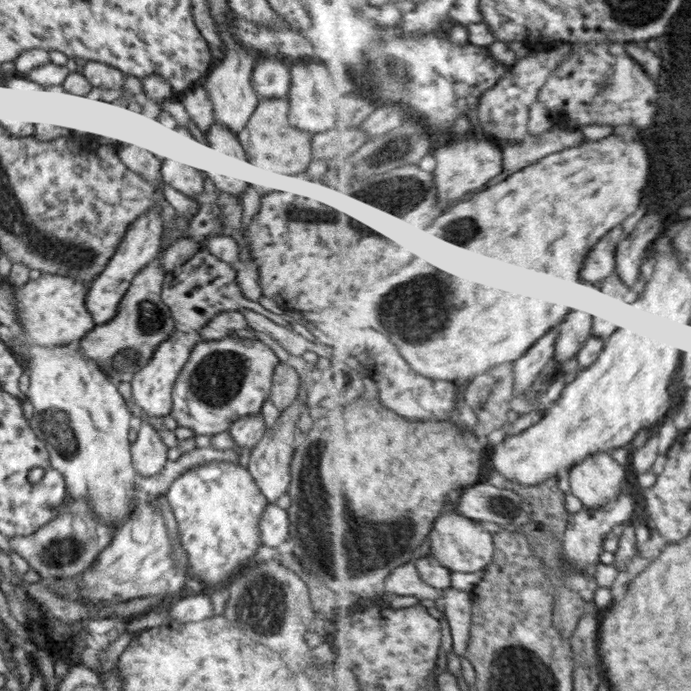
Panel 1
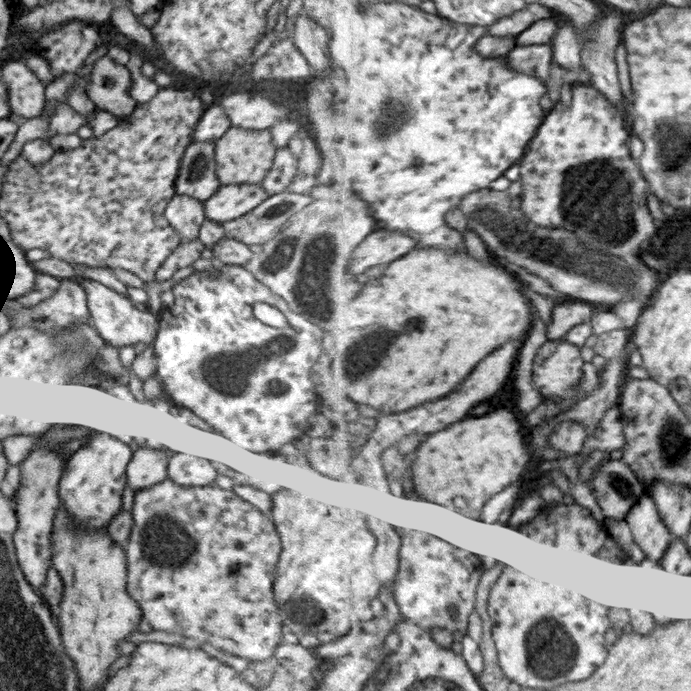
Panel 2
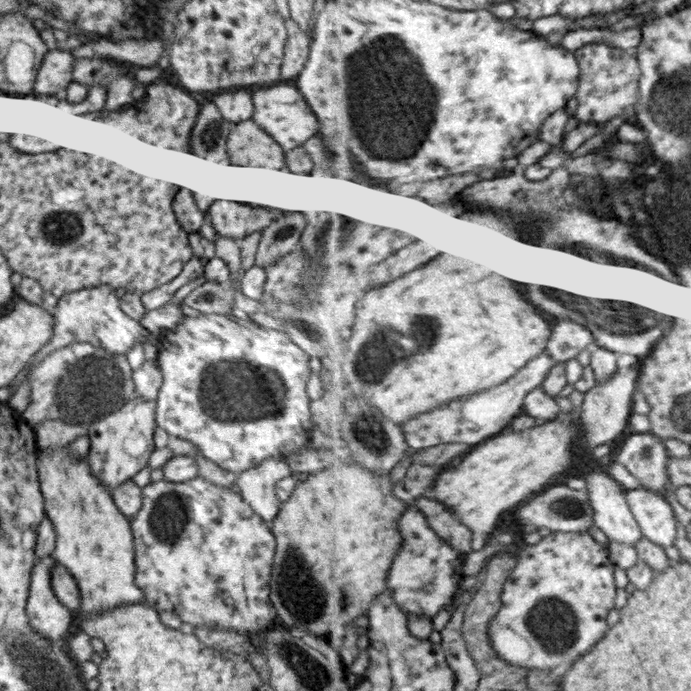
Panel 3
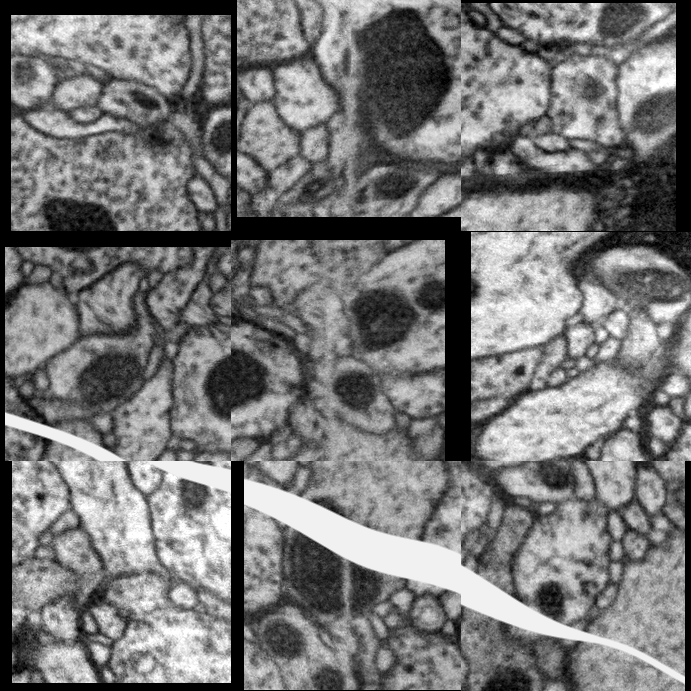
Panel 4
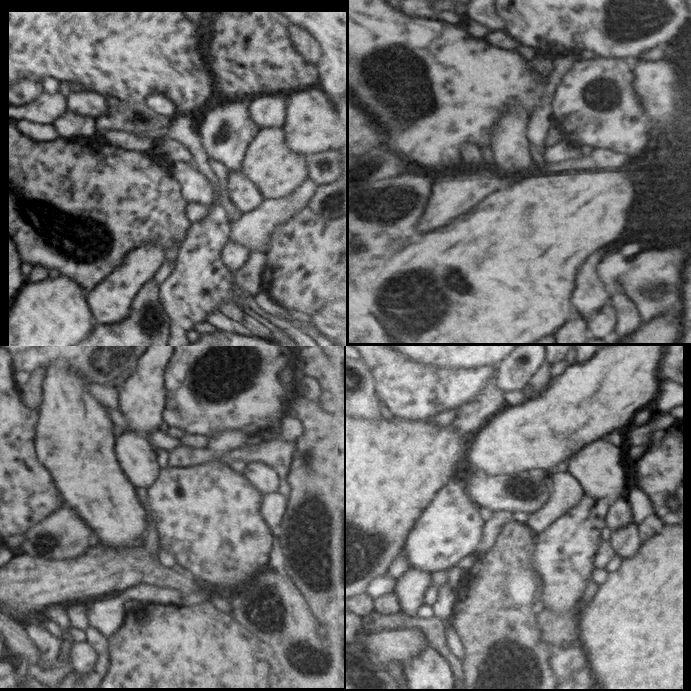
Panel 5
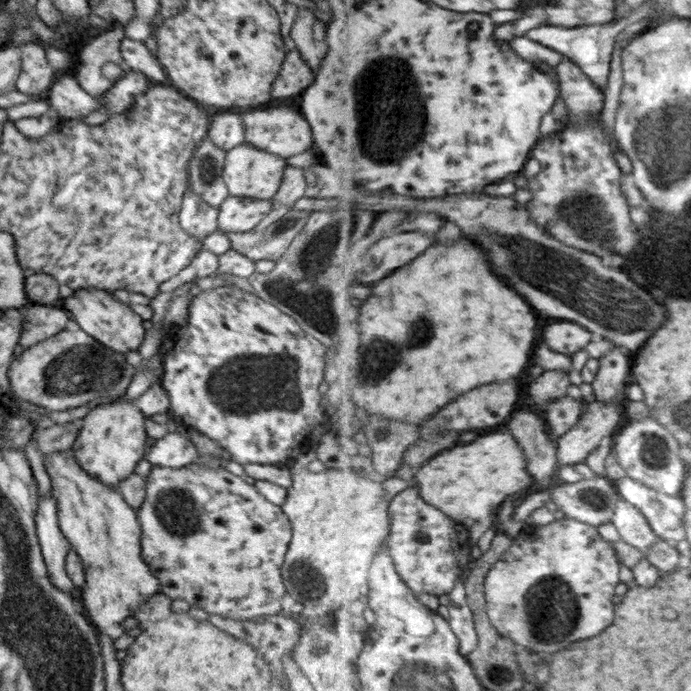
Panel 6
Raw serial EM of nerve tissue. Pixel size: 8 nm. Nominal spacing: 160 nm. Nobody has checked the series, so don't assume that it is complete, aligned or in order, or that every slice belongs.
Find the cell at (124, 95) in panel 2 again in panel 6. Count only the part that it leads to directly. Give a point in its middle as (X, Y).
(105, 48)

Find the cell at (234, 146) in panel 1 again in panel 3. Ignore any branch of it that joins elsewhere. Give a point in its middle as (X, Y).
(230, 219)

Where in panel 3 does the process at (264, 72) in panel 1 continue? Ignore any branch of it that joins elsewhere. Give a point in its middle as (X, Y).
(236, 107)

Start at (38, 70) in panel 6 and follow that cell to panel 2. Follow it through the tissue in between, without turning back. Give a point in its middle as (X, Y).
(26, 92)

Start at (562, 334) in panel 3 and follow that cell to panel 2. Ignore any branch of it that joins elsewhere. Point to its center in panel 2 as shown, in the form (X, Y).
(566, 317)

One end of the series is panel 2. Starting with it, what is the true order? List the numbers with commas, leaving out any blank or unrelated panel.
2, 6, 3, 4, 5, 1

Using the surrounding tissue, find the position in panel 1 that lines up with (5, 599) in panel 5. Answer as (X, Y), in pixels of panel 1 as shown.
(1, 619)

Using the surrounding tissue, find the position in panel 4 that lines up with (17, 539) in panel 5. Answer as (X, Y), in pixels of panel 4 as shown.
(29, 539)

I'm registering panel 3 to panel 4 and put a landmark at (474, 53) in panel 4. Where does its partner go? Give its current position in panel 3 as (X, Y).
(488, 50)

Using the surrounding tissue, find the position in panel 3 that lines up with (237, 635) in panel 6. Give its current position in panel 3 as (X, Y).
(219, 660)

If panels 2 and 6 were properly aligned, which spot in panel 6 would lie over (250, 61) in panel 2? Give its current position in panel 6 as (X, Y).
(250, 85)

